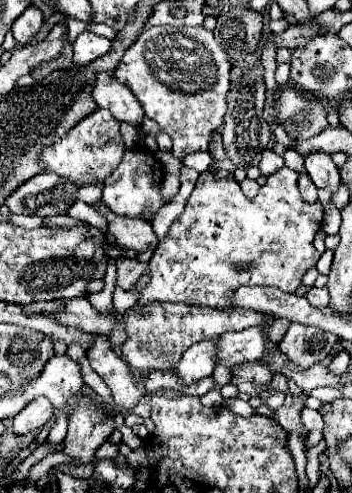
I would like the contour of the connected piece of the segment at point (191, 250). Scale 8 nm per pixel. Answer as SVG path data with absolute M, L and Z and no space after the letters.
M282 167L278 173L272 173L268 177L268 183L254 199L246 199L232 175L226 179L214 179L212 173L202 173L186 203L184 213L174 219L166 237L158 243L158 249L150 259L152 279L142 289L138 301L172 301L214 309L232 309L230 297L242 285L266 285L294 293L300 287L304 273L318 263L320 253L314 249L312 241L324 219L322 203L306 203L300 197L296 179L296 171Z

